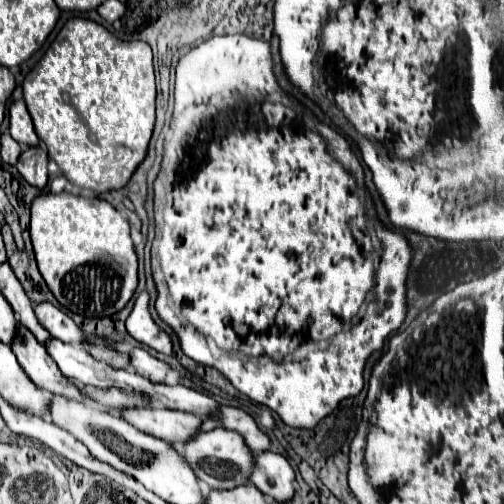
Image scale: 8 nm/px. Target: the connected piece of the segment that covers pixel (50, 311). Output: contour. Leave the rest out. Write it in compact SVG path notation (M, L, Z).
M42 302L34 306L34 312L40 320L40 324L52 334L52 338L58 338L66 344L80 344L80 340L88 338L88 334L84 330L80 330L80 326L66 316L62 310L58 310L54 304L50 302Z

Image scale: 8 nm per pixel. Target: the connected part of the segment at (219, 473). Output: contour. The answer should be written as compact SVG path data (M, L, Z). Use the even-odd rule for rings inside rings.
M218 428L212 432L192 436L190 440L186 440L186 444L170 444L170 446L182 452L182 458L190 462L190 468L194 468L198 480L210 488L228 490L240 484L248 484L248 474L252 472L252 464L254 464L254 452L250 452L250 448L236 432Z

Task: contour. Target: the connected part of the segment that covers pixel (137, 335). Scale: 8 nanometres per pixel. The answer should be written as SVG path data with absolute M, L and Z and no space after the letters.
M142 292L136 298L134 308L132 308L132 312L130 312L128 320L126 320L126 330L128 330L128 334L134 340L138 340L138 342L142 342L142 344L146 344L150 348L154 348L156 352L166 354L166 356L172 354L170 336L166 332L162 332L154 324L154 320L150 318L150 312L148 312L148 292Z

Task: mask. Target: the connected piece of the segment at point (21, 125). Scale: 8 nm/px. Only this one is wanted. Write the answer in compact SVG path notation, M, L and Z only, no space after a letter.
M16 100L12 102L10 110L10 134L12 138L22 146L22 148L30 148L30 146L38 146L38 136L34 132L32 126L32 118L28 114L28 108L24 104L24 100Z

